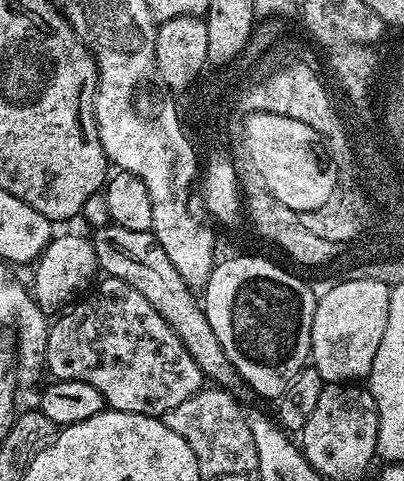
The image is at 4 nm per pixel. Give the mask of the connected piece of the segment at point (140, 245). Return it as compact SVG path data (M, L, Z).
M109 223L105 228L97 229L93 233L92 243L94 253L98 259L98 266L109 279L128 282L156 310L165 318L172 330L184 342L184 346L192 358L196 358L196 366L200 366L203 377L207 381L218 386L231 386L238 384L238 373L235 372L232 362L228 360L228 354L220 346L216 334L212 334L212 326L208 326L206 309L196 297L195 289L180 278L176 266L168 262L168 254L164 254L164 246L154 237L153 231L141 232L140 230L124 230L118 224Z

